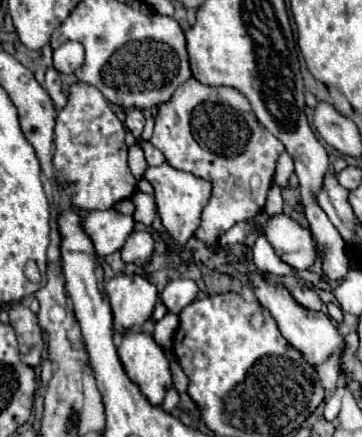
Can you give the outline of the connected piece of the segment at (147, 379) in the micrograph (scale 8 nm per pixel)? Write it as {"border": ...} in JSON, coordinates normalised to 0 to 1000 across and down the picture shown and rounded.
{"border":[[[356,753],[356,757],[345,757],[345,762],[329,767],[329,776],[323,776],[323,803],[329,803],[334,831],[340,831],[356,867],[384,881],[384,890],[401,899],[401,908],[423,927],[439,927],[450,918],[461,890],[478,876],[472,876],[472,840],[467,840],[467,826],[456,817],[450,799],[428,785],[423,767],[412,767],[401,757],[384,757],[384,753]]]}

